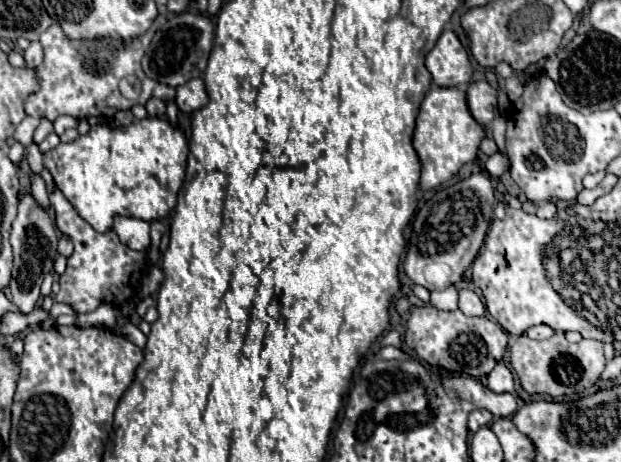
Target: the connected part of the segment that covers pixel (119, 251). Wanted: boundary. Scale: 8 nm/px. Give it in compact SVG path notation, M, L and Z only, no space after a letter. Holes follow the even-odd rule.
M53 187L53 193L49 193L49 201L55 211L55 223L59 231L71 235L75 243L75 251L67 259L67 269L59 279L61 291L59 295L55 295L55 301L71 305L75 313L89 313L97 309L101 303L111 303L115 307L121 307L121 303L127 303L135 295L133 277L141 275L147 269L149 249L133 251L117 239L115 231L111 229L105 233L95 231L87 221L79 217L79 213L73 209L73 205L65 199L65 195L57 187ZM87 301L91 301L93 305L87 305Z

